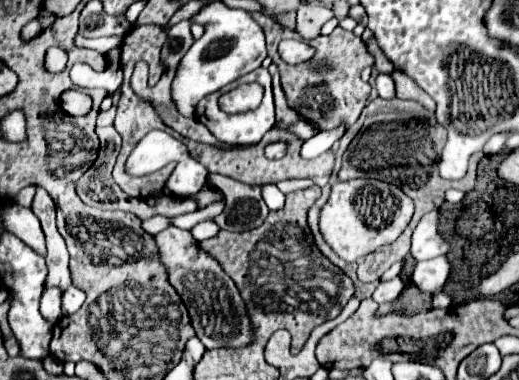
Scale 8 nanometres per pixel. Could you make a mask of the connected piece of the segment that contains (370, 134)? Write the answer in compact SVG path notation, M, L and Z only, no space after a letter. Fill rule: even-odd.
M378 97L368 105L368 109L372 109L372 113L366 117L364 127L352 139L346 153L342 155L342 169L338 171L338 179L348 181L348 179L370 177L370 179L380 179L386 183L396 183L414 201L416 211L408 223L406 231L402 231L402 235L392 245L386 245L380 251L376 251L374 259L372 259L372 263L402 261L408 255L410 235L412 235L414 227L418 225L418 221L424 213L434 209L434 199L444 197L444 193L446 193L446 201L458 203L460 199L464 198L464 193L468 193L474 187L476 165L484 157L484 153L474 153L470 157L470 167L468 167L468 173L464 179L446 181L438 175L438 159L440 159L442 147L446 143L446 129L436 121L434 113L426 111L416 101L402 101L396 97L390 101L384 101ZM380 109L398 109L398 111L384 113ZM450 187L456 187L456 189L450 189ZM446 189L450 189L450 191L446 191Z

